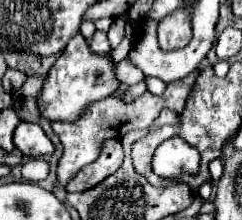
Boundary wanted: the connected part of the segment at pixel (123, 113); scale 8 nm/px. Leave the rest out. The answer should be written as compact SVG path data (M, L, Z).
M195 69L193 73L189 73L187 77L183 77L183 79L179 79L179 81L169 83L167 89L165 89L165 93L159 95L159 97L157 97L157 95L151 95L149 91L145 91L145 95L141 95L139 99L135 99L135 101L131 101L131 103L125 103L125 101L121 101L121 99L117 99L117 97L113 97L113 99L103 99L103 101L93 103L93 105L83 113L83 117L79 117L79 119L73 121L73 123L61 123L61 121L53 123L51 127L53 127L53 131L57 133L57 137L61 139L63 147L65 147L65 149L63 149L63 157L61 157L61 161L59 161L59 167L57 167L57 177L59 177L61 185L67 185L67 181L69 181L81 167L85 167L87 163L93 163L93 161L99 157L99 153L101 153L101 149L103 149L103 141L121 137L121 133L119 133L119 127L121 127L121 125L125 125L125 133L127 133L129 129L149 129L151 123L155 121L155 117L157 117L163 109L171 109L171 111L175 111L175 113L183 113L183 109L185 109L185 99L187 99L187 95L189 95L189 91L191 91L197 75L199 75L199 69Z

